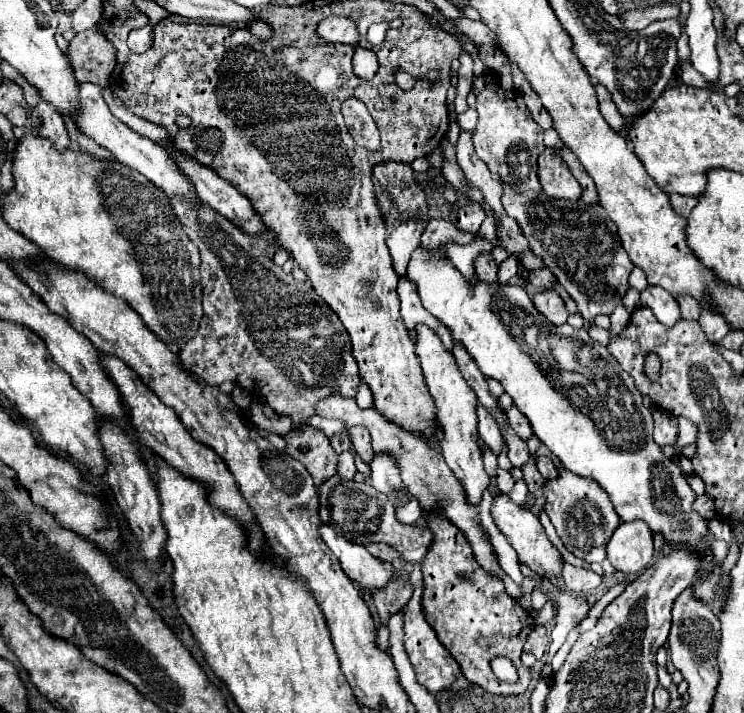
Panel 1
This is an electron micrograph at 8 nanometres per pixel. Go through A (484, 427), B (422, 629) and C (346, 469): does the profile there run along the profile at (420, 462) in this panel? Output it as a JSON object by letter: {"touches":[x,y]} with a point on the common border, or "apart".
{"A":"apart","B":"apart","C":"apart"}

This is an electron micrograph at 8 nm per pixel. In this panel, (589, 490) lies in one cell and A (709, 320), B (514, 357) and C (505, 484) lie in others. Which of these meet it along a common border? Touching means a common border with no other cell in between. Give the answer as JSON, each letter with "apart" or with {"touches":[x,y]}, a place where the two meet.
{"A":"apart","B":{"touches":[601,488]},"C":"apart"}

